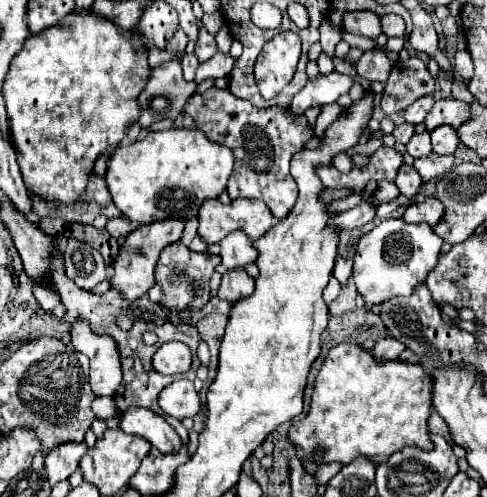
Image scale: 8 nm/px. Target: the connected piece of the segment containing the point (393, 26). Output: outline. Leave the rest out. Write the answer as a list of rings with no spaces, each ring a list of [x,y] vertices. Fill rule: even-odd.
[[[384,14],[382,16],[382,30],[386,36],[404,36],[406,34],[406,22],[398,14]]]

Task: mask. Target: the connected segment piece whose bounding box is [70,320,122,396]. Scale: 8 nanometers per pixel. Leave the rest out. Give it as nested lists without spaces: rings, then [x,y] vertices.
[[[86,320],[72,324],[72,346],[90,358],[88,382],[96,396],[112,396],[122,382],[120,352],[112,336],[90,332]]]

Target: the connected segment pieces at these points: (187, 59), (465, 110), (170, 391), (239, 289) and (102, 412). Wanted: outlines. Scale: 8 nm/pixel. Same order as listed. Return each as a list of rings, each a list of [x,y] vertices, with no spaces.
[[[184,54],[180,64],[182,64],[182,70],[184,70],[184,78],[186,80],[194,80],[194,74],[196,74],[196,68],[198,68],[196,56],[194,54]]]
[[[444,98],[444,100],[434,102],[424,124],[426,124],[428,132],[432,132],[434,128],[438,128],[442,124],[448,124],[452,128],[460,128],[468,120],[470,120],[470,106],[466,102],[460,102],[454,98]]]
[[[176,380],[166,386],[158,396],[158,404],[164,414],[174,416],[178,420],[194,418],[202,408],[200,396],[190,380]]]
[[[238,268],[238,270],[228,270],[222,276],[222,284],[218,288],[218,298],[236,304],[238,300],[250,296],[254,292],[254,278],[250,278],[246,274],[246,270]]]
[[[98,398],[98,400],[94,400],[92,410],[96,412],[96,416],[98,416],[100,420],[106,420],[106,418],[118,414],[118,408],[116,408],[116,404],[114,404],[112,398]]]

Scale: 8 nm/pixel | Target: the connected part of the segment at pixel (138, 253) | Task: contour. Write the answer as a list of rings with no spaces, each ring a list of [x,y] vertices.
[[[160,220],[156,224],[146,224],[146,226],[138,226],[136,230],[130,232],[130,236],[126,236],[124,244],[120,246],[118,252],[118,260],[114,260],[114,264],[110,264],[112,274],[108,278],[110,286],[118,292],[122,292],[122,296],[126,296],[128,302],[134,302],[138,298],[142,298],[144,294],[148,294],[148,290],[156,284],[154,280],[154,268],[158,264],[158,256],[164,250],[164,246],[180,240],[184,230],[184,220]]]

